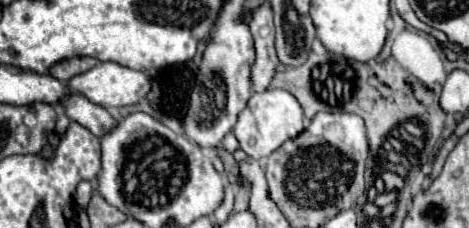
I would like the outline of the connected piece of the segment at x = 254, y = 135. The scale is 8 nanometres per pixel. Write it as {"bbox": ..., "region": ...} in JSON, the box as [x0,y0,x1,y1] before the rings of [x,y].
{"bbox":[234,89,304,161],"region":[[[264,89],[248,99],[246,109],[238,115],[238,121],[234,125],[234,135],[240,143],[240,149],[246,155],[262,161],[272,151],[276,151],[284,141],[294,139],[302,129],[304,129],[304,115],[296,97],[284,89]]]}

